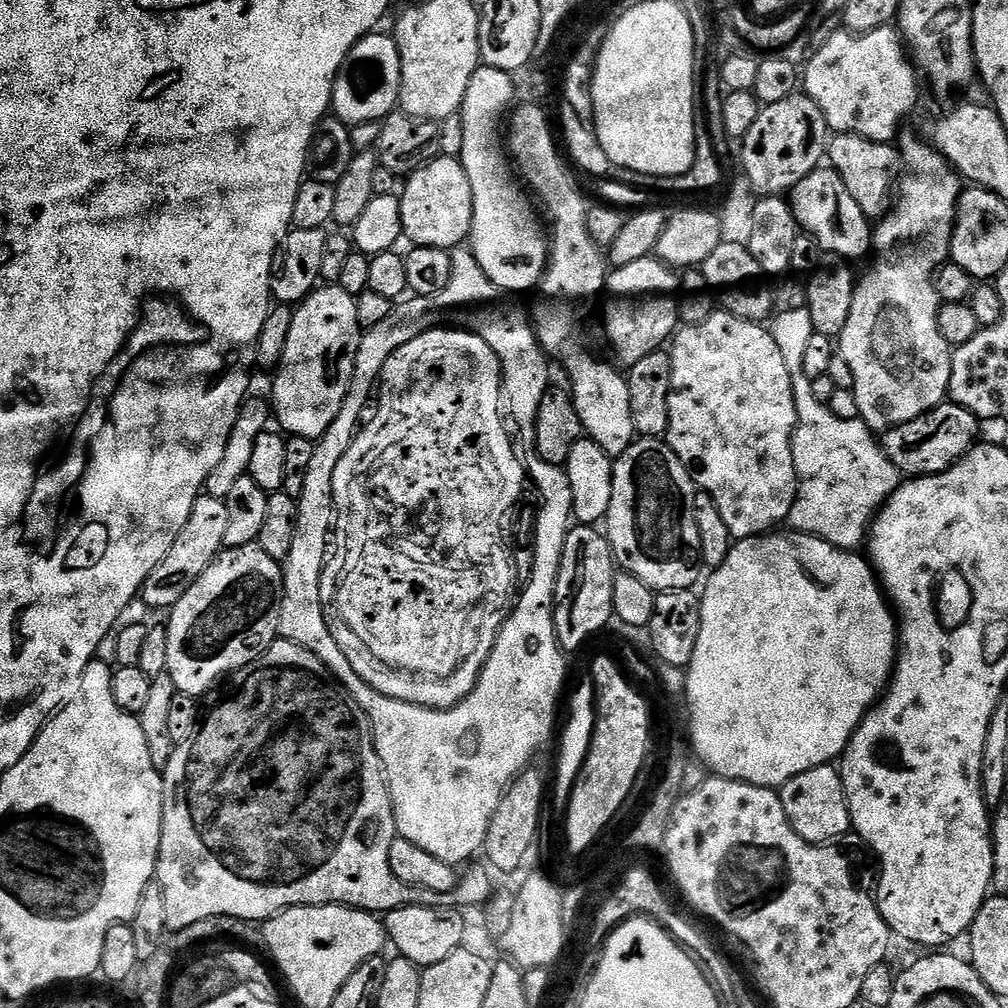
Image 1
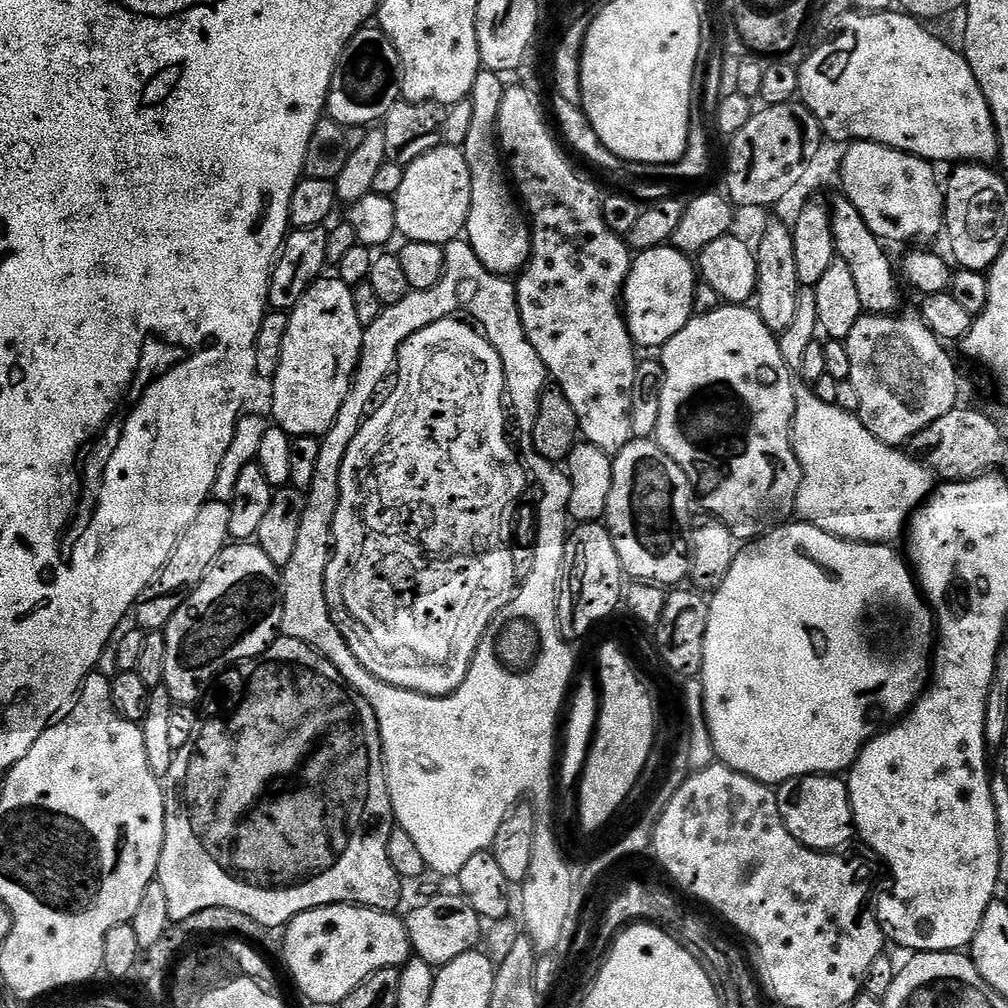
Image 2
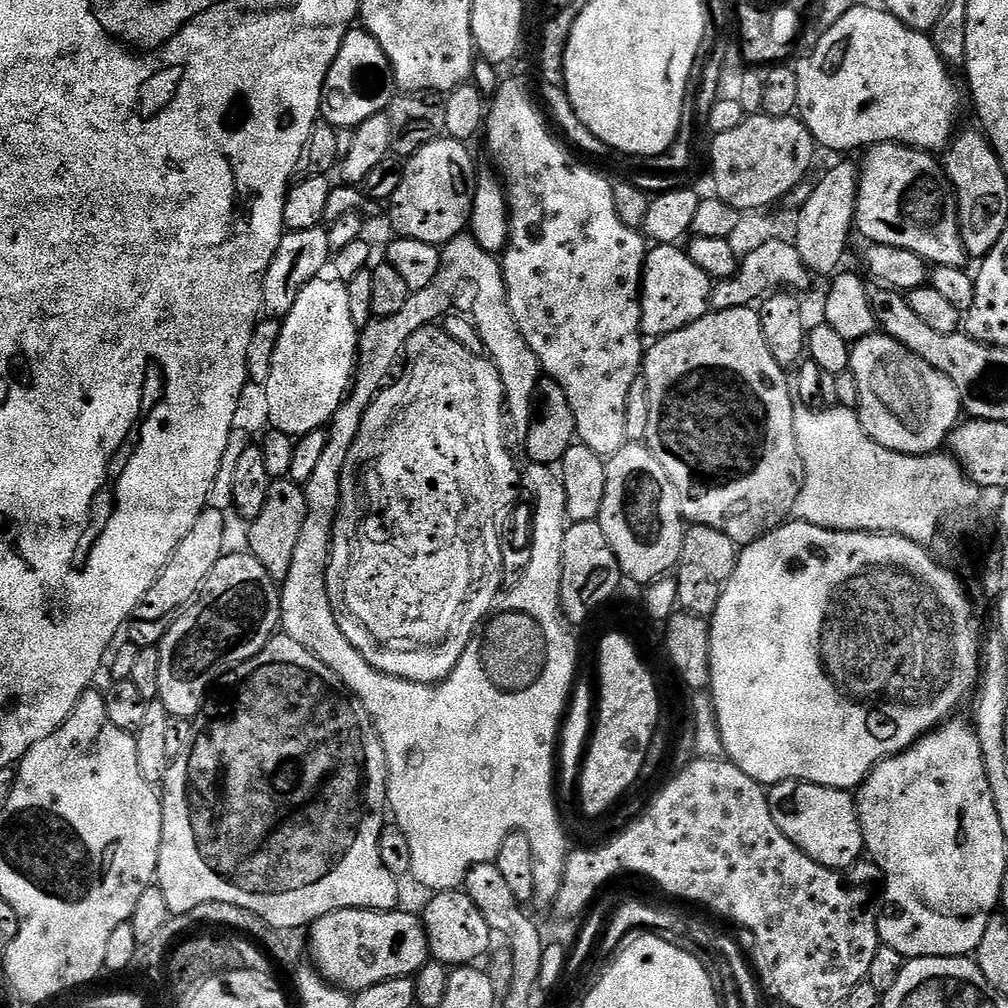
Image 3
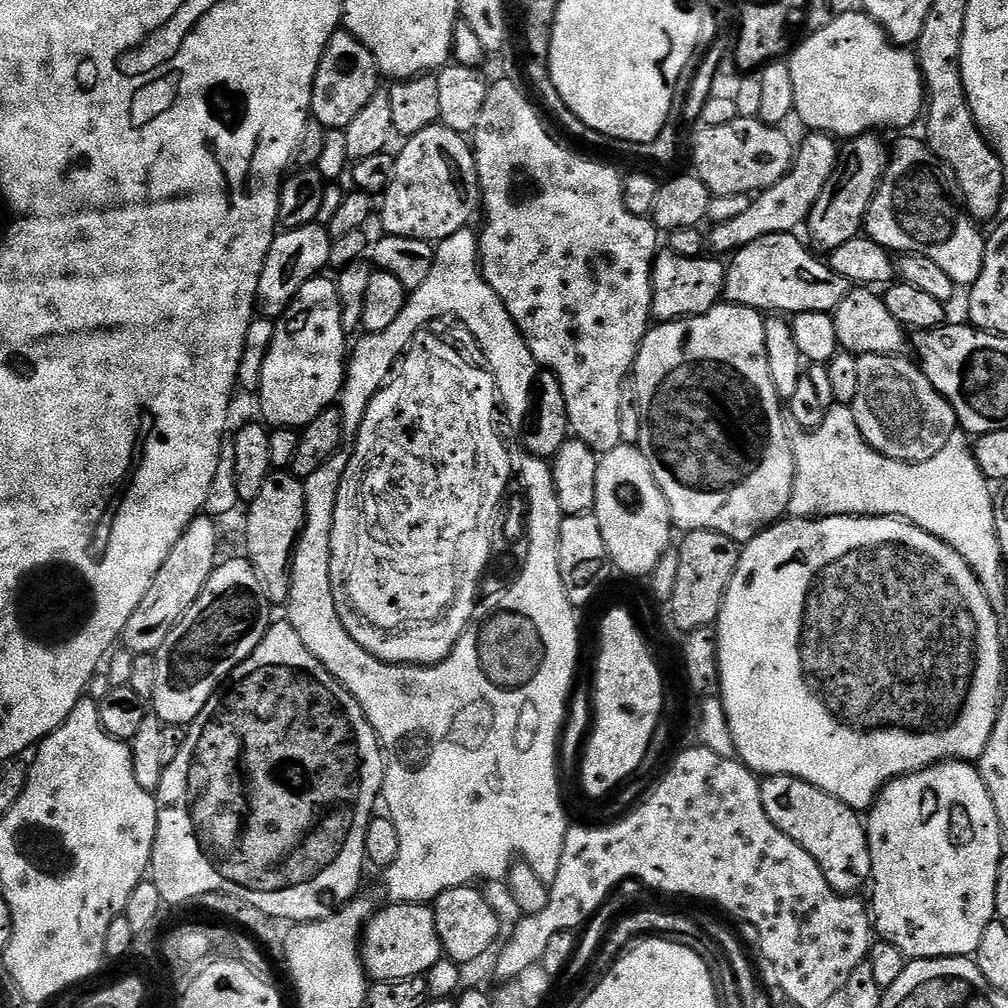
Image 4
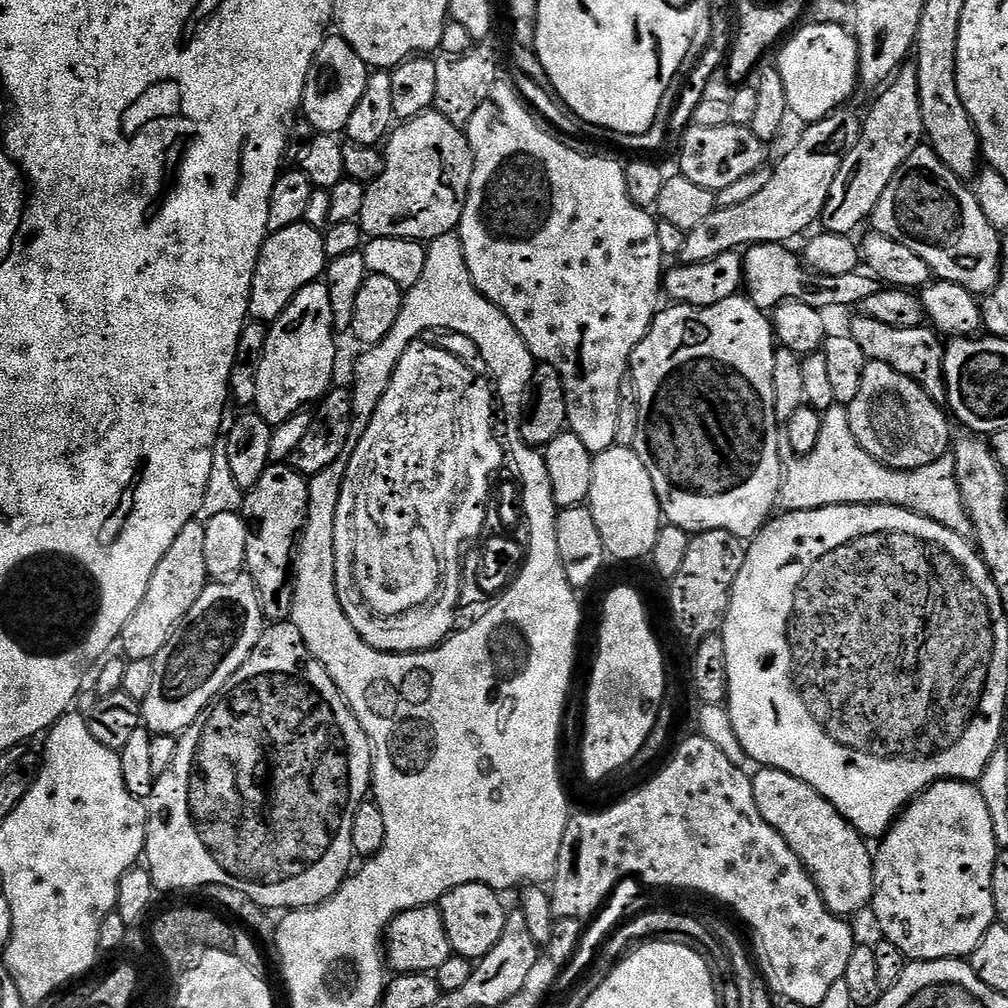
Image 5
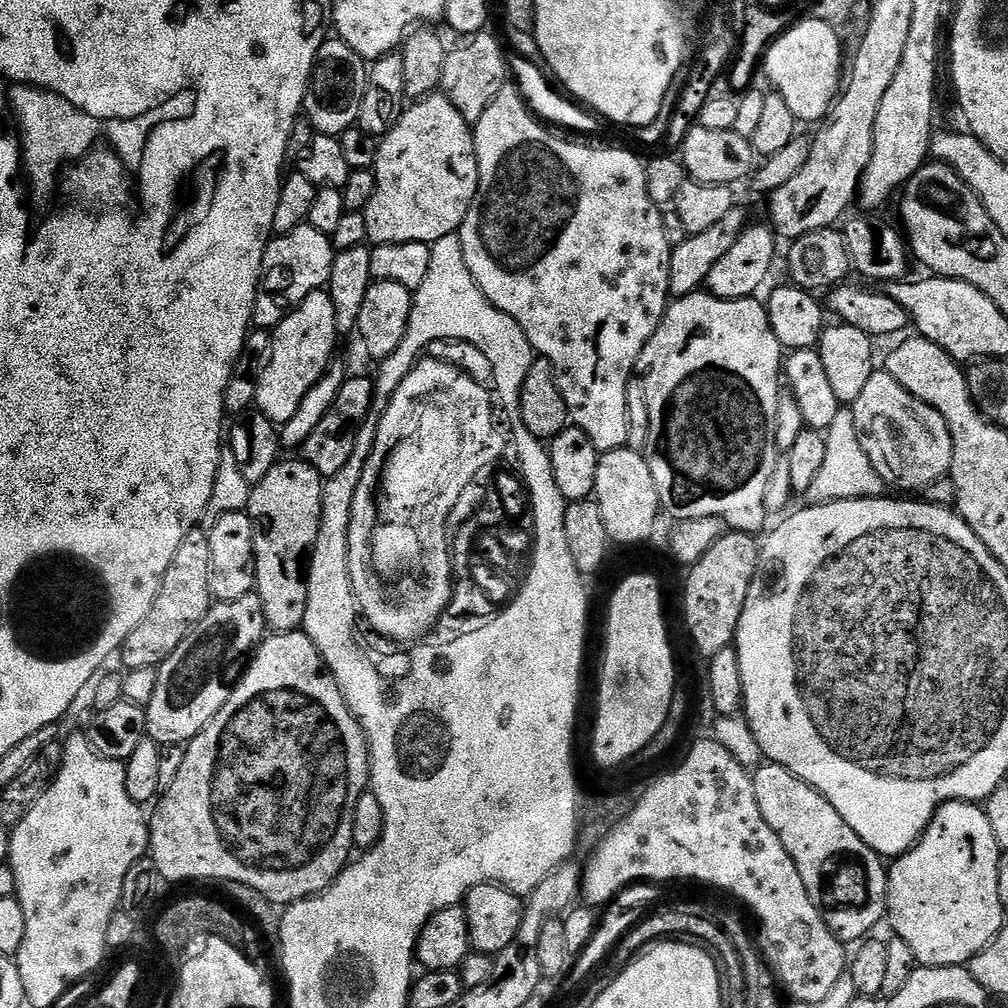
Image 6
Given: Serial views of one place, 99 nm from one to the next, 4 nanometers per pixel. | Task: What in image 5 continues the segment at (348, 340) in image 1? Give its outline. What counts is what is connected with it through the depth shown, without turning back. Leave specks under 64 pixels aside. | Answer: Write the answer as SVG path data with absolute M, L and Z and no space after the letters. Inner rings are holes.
M317 282L307 284L286 306L279 318L271 321L264 355L260 357L260 365L256 367L256 385L258 394L254 405L255 411L268 424L273 426L286 422L298 412L303 412L309 406L324 399L326 393L333 387L332 375L336 372L336 339L338 333L334 326L334 314L330 306L330 290L327 283Z

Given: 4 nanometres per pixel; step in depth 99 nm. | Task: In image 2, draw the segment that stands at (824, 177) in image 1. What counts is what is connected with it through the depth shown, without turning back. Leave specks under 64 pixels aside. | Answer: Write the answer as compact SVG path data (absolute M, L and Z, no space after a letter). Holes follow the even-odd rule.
M839 198L830 204L830 215L832 217L832 233L836 243L836 251L839 259L850 266L850 274L854 274L854 283L858 286L858 302L865 313L874 316L887 316L895 313L901 307L900 288L896 285L898 272L888 261L888 256L884 253L885 245L862 222L862 214L854 210L854 206L847 198Z

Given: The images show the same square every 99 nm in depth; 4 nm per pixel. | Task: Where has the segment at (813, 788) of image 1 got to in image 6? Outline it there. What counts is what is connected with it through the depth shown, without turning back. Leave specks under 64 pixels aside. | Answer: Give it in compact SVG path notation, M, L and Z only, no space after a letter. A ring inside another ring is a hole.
M761 763L755 769L752 782L754 798L758 802L758 810L762 810L762 818L766 818L766 826L770 826L774 834L778 834L786 854L790 854L790 858L798 866L798 874L802 874L802 886L806 886L806 894L810 894L816 907L823 910L824 921L841 942L863 941L871 933L868 931L886 916L888 868L885 861L873 848L866 846L866 842L862 842L862 838L858 838L858 834L854 834L850 826L846 826L842 814L838 814L838 810L830 806L821 792L790 774L790 770L780 764Z

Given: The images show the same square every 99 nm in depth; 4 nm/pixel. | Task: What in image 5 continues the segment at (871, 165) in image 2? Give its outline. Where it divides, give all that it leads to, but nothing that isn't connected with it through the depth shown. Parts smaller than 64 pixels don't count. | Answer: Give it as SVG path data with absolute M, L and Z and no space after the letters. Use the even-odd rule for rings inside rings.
M921 146L914 150L905 160L905 164L894 174L893 181L886 187L882 198L870 217L870 224L877 232L888 235L894 242L908 246L914 254L932 269L933 277L941 281L956 283L973 294L991 292L1000 277L1001 233L982 214L975 191L965 181L960 180L938 158L930 146Z

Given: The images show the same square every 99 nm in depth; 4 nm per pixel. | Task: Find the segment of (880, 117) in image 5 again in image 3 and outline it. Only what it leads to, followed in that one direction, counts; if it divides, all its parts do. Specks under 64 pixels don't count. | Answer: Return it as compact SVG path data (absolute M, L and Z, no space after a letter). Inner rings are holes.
M843 160L825 172L828 173L820 181L812 184L810 198L806 198L806 202L799 205L794 217L798 258L802 258L809 272L817 277L828 278L843 265L840 263L844 260L848 234L851 234L855 223L859 169L854 162L852 164L849 160Z

